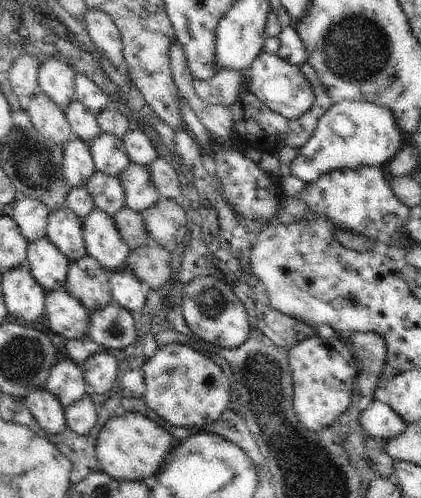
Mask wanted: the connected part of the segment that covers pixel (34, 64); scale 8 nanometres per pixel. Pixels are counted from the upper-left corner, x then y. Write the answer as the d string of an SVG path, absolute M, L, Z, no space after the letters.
M26 54L20 56L10 68L9 82L13 94L21 103L26 103L41 92L37 82L39 66L38 58Z

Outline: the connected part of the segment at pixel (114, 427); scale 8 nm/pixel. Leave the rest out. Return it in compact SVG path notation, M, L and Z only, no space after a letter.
M130 412L110 418L97 437L95 456L101 471L118 481L145 481L155 476L174 448L174 438L146 416Z

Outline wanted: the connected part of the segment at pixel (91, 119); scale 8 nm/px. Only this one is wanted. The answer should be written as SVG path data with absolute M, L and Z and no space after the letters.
M75 99L64 110L65 118L71 127L72 137L90 144L103 132L98 125L97 114L92 113Z

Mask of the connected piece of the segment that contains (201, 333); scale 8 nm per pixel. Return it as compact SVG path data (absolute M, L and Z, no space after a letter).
M197 277L192 280L183 291L183 302L181 303L183 318L190 330L206 342L222 346L222 348L240 348L248 340L250 332L247 311L228 284L213 277Z

